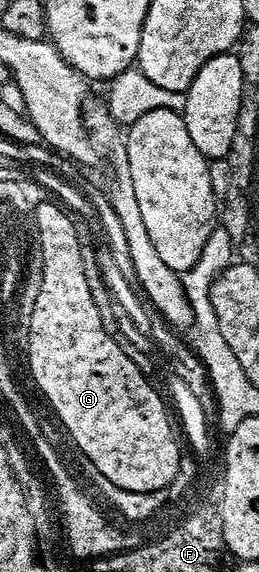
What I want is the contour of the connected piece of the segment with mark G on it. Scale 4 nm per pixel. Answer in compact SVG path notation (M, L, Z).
M48 203L42 206L35 219L44 229L43 252L47 260L43 292L30 321L31 362L35 374L43 390L58 406L67 426L74 431L79 445L98 463L100 470L114 478L118 488L141 493L166 491L177 476L180 443L171 435L171 422L167 419L163 398L151 387L152 383L137 368L137 364L121 352L110 330L101 324L101 312L97 312L97 304L93 304L89 284L85 281L85 264L81 264L79 243L81 231L75 227L76 219L62 205L49 208Z

